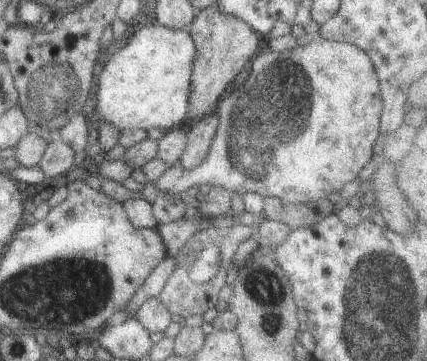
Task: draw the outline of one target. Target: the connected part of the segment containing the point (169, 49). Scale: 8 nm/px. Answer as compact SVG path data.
M147 22L139 31L133 32L127 38L123 47L101 59L97 86L92 90L92 95L96 99L94 118L112 125L118 131L125 128L146 131L154 127L164 132L173 126L183 126L189 95L190 69L195 53L191 36L186 29L176 30L155 22Z

